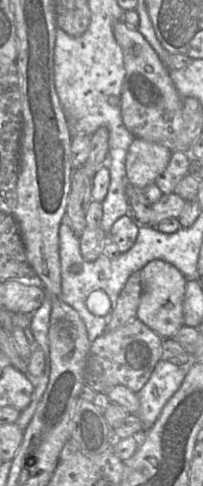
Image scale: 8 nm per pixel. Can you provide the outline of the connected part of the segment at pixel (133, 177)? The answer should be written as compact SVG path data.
M139 137L134 138L125 161L128 182L140 189L155 183L166 169L171 154L165 146Z

